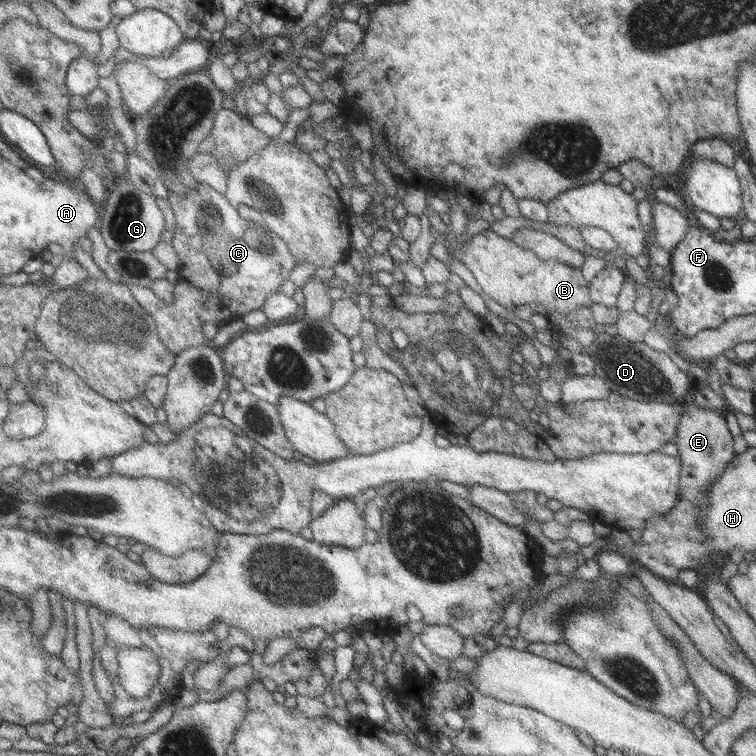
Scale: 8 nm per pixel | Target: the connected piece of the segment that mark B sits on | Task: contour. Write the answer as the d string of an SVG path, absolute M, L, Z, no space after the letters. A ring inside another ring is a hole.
M483 229L469 240L469 244L461 244L452 254L454 262L463 264L471 272L478 290L507 311L521 304L543 302L548 306L547 316L552 312L565 316L565 313L575 312L579 307L589 308L592 304L587 294L588 282L581 276L580 269L558 261L538 260L531 252L515 247L510 239L497 236L491 229Z

